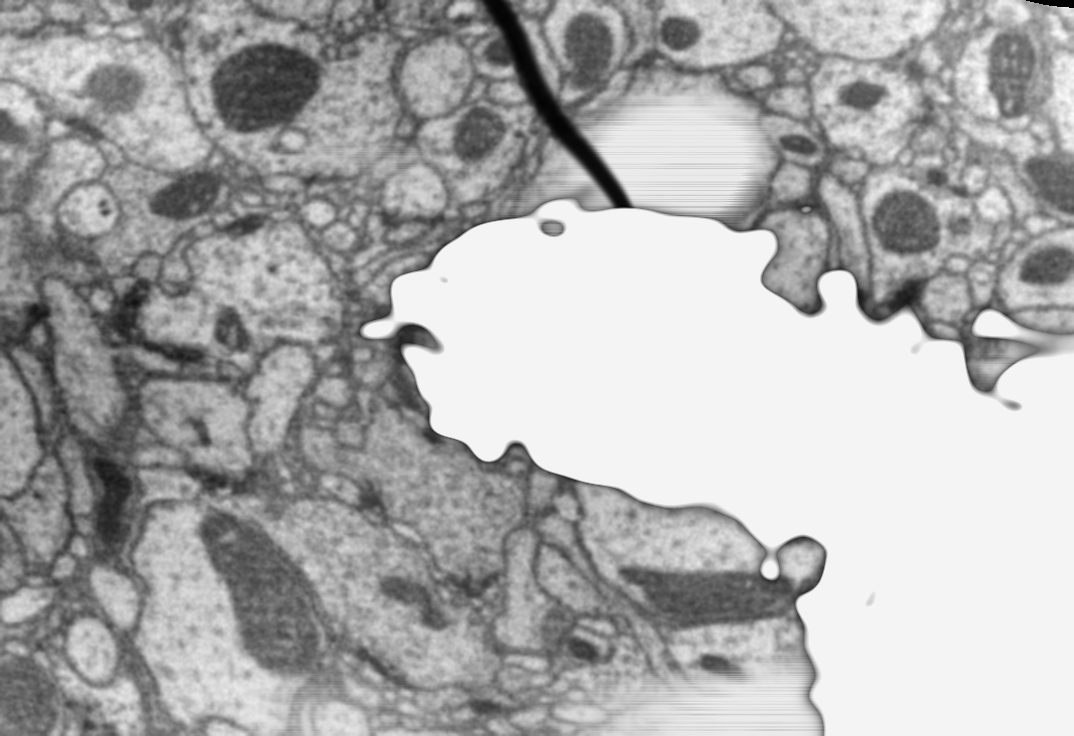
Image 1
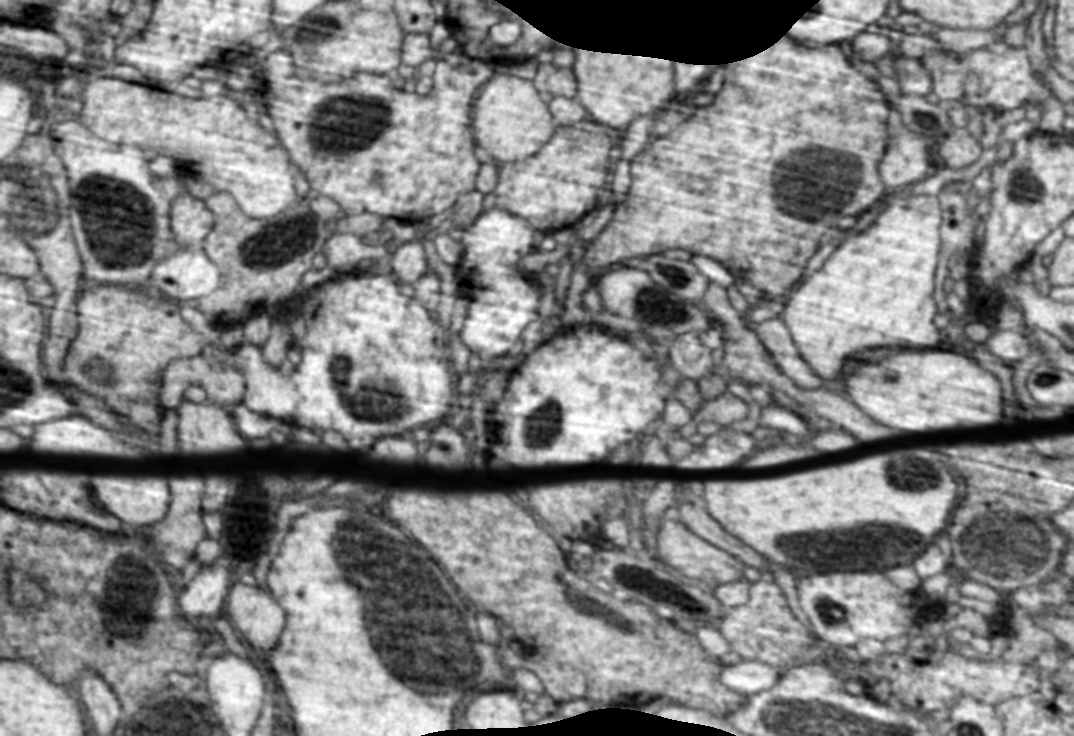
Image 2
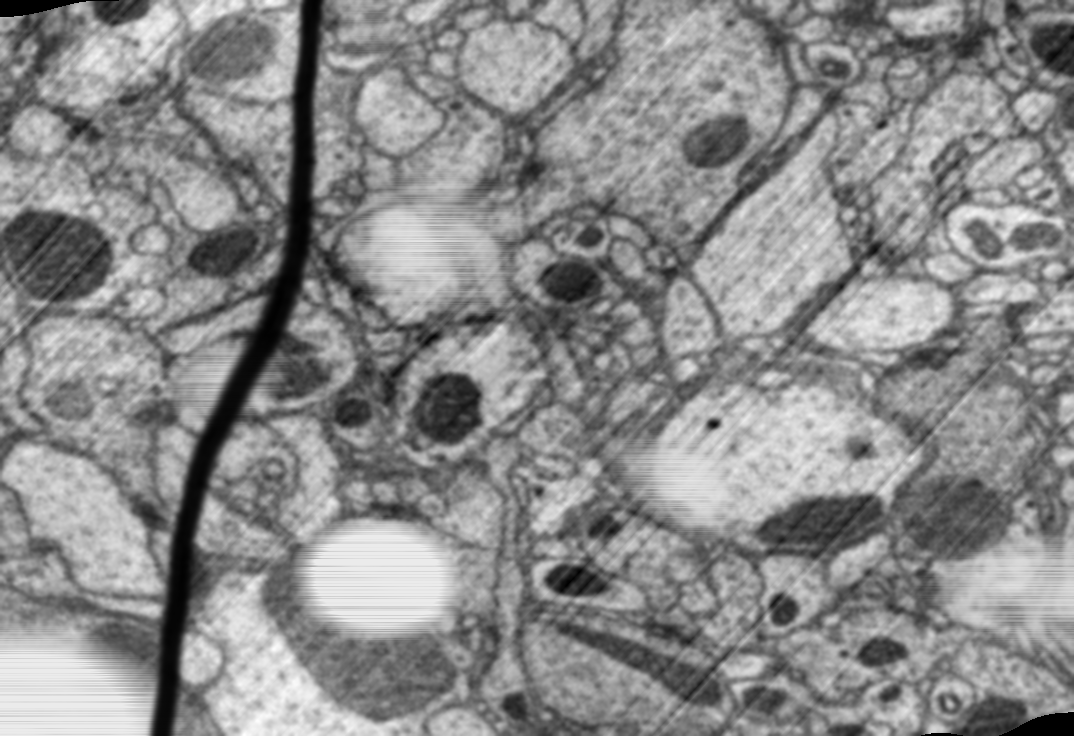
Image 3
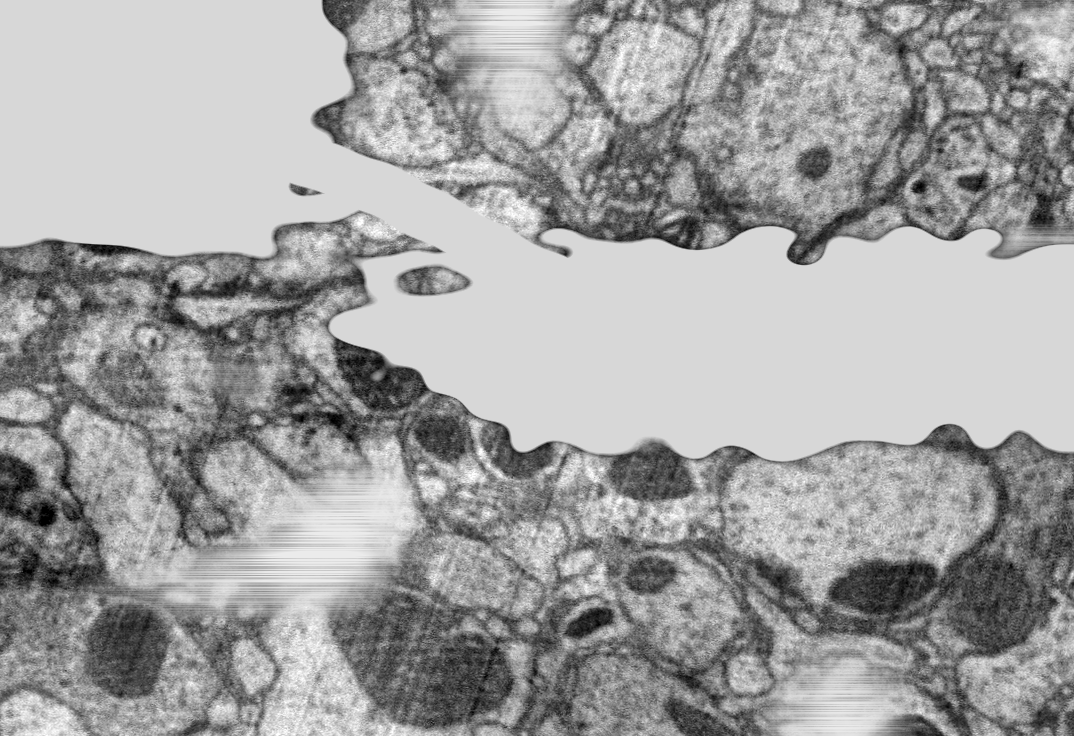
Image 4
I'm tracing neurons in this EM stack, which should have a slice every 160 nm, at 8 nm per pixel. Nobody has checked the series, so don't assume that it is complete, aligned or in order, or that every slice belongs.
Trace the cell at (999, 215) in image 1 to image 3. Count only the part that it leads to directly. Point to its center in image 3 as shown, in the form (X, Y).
(1035, 108)

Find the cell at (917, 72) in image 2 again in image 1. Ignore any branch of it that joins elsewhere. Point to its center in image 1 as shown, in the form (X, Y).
(793, 100)

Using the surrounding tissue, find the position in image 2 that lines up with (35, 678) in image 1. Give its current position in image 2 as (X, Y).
(183, 709)

